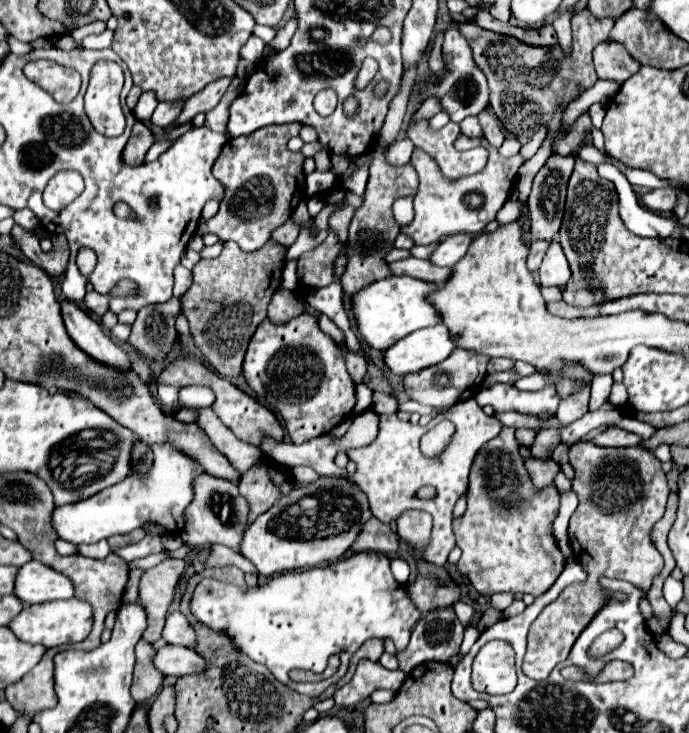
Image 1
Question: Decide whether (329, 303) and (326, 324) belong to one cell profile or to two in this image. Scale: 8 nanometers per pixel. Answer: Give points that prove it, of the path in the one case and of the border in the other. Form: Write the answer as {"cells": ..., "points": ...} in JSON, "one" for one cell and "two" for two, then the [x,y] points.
{"cells":"two","points":[[322,313],[328,316],[342,331],[345,340],[344,344]]}

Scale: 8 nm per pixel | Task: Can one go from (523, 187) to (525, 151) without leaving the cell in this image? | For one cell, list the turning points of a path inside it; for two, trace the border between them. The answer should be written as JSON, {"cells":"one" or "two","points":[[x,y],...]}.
{"cells":"two","points":[[525,161],[530,160],[541,148],[543,141],[549,137]]}

